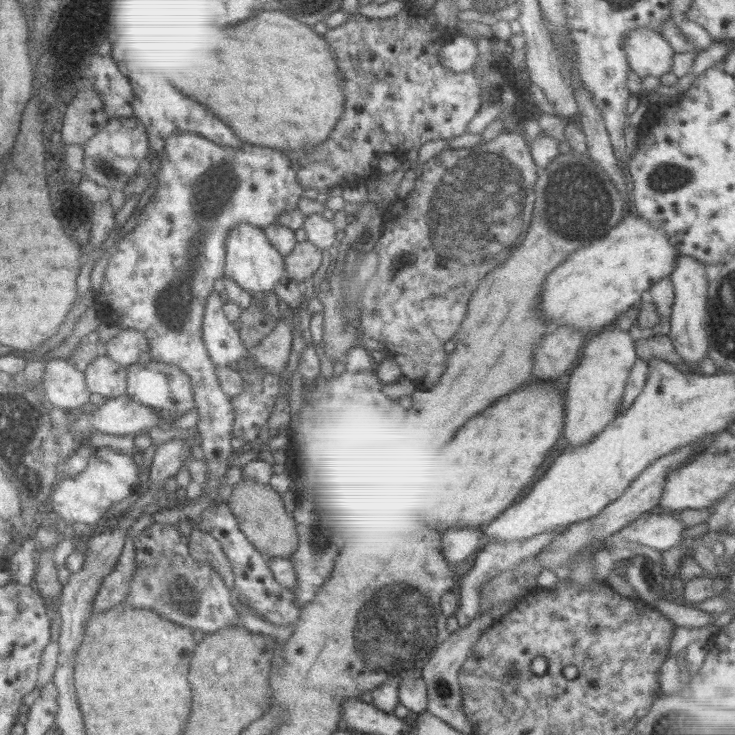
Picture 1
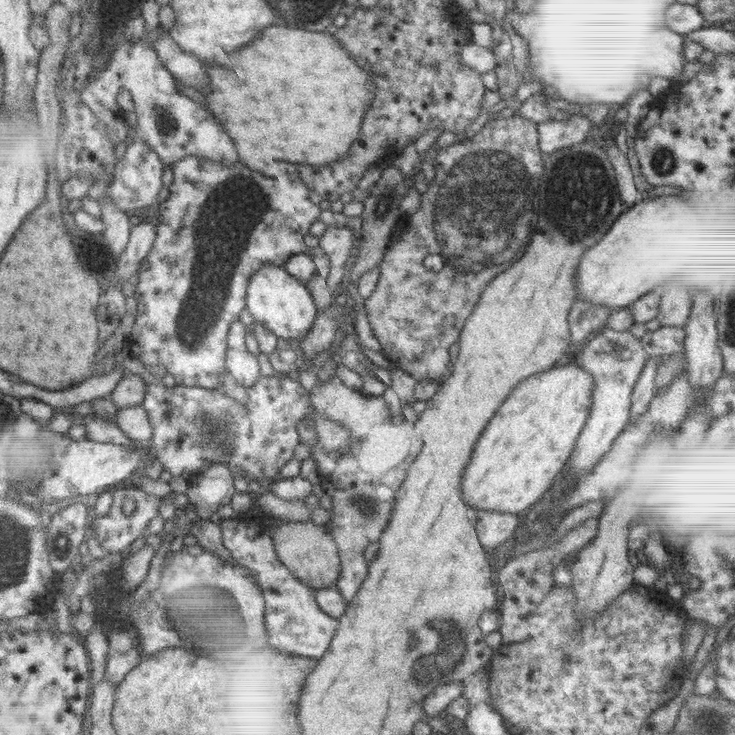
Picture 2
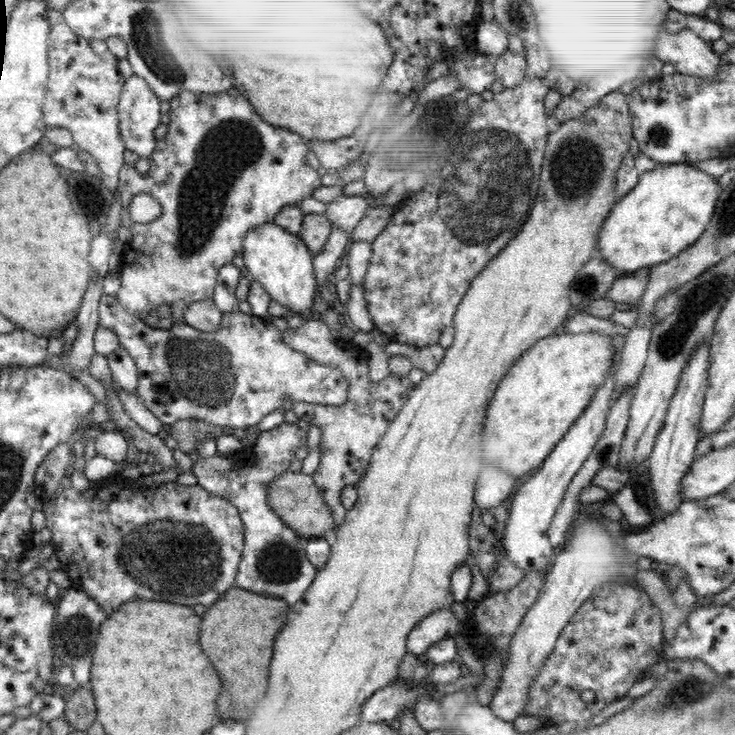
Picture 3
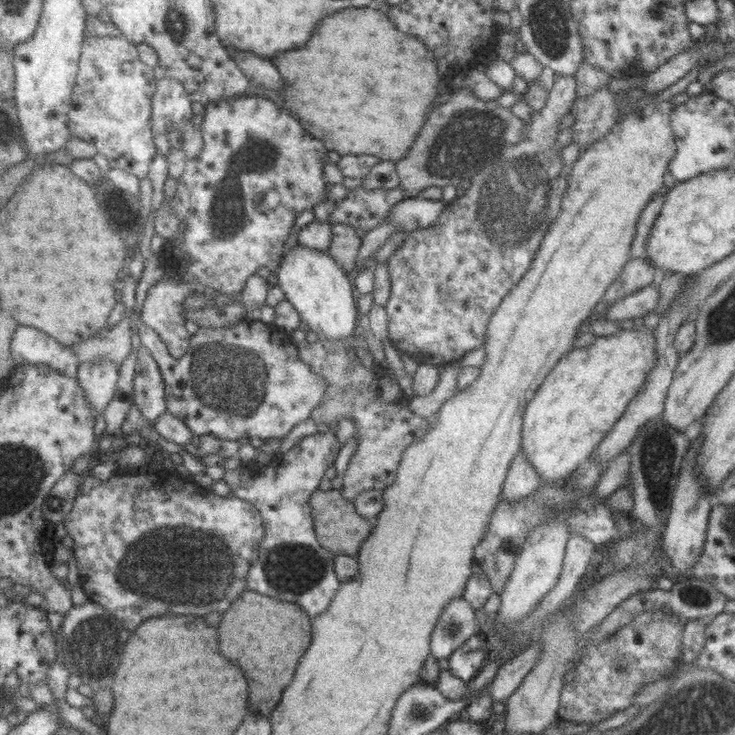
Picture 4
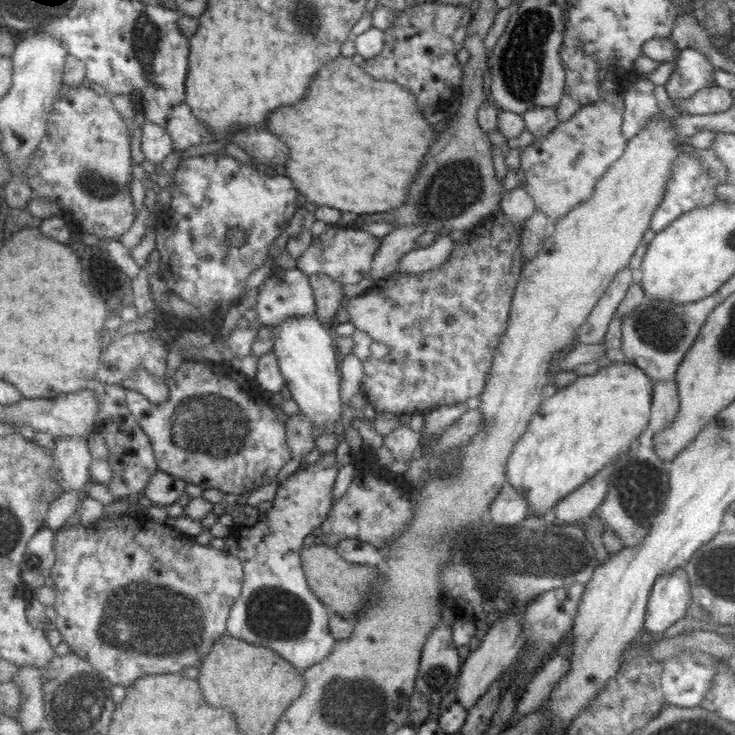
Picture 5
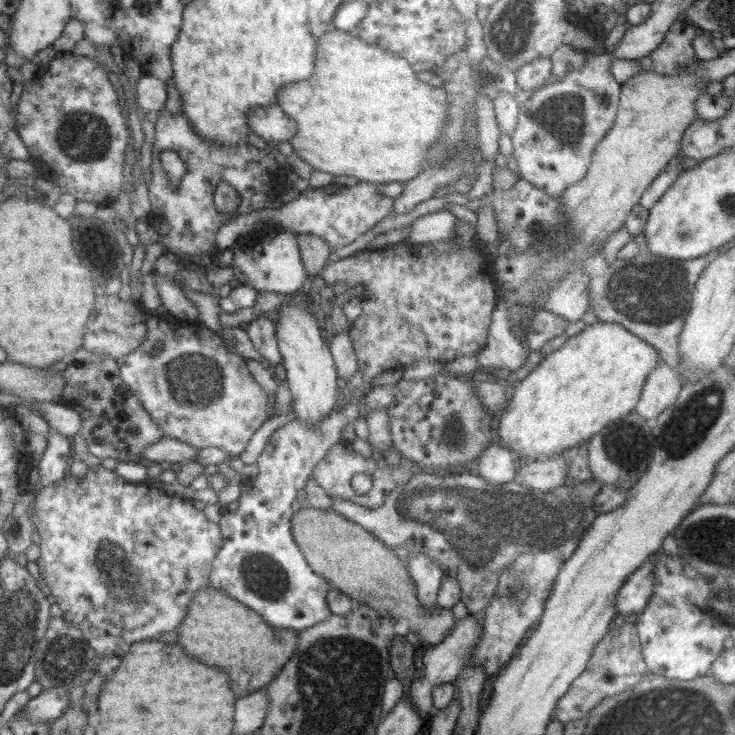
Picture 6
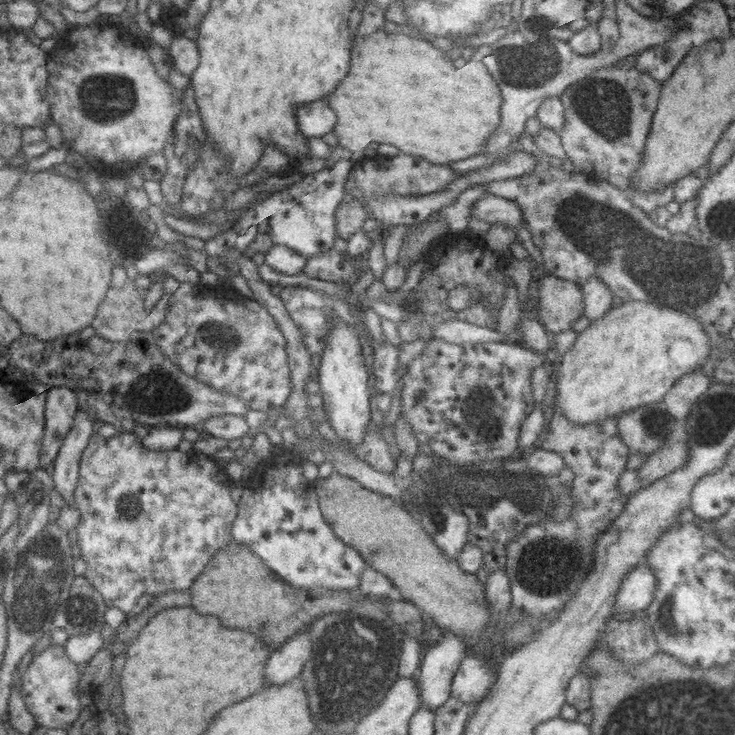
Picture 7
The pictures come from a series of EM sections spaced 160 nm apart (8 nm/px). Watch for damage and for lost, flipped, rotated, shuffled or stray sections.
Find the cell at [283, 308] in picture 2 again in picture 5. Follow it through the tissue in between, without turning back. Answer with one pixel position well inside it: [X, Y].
[304, 349]

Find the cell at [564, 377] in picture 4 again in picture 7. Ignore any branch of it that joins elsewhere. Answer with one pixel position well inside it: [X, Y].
[632, 357]

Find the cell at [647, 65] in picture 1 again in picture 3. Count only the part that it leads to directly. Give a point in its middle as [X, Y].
[690, 55]

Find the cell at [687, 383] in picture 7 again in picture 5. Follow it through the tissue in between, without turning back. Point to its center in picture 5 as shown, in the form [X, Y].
[665, 408]

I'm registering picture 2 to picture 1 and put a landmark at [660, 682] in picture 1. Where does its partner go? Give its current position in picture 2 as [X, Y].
[689, 670]

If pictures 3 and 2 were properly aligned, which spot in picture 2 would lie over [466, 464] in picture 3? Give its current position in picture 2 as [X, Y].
[475, 492]

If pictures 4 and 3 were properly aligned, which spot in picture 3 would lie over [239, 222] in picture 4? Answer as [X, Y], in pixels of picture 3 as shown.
[213, 213]

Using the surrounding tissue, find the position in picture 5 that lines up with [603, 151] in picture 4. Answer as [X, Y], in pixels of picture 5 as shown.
[579, 197]

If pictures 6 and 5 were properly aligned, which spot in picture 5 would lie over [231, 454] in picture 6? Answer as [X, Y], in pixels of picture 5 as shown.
[245, 490]

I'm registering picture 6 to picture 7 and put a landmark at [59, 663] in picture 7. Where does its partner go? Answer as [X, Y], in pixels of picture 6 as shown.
[43, 705]

